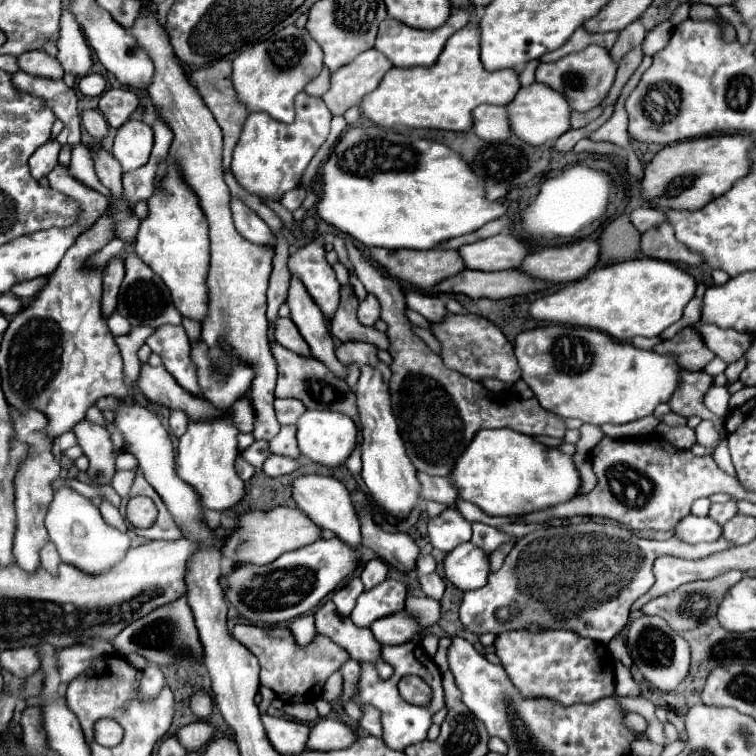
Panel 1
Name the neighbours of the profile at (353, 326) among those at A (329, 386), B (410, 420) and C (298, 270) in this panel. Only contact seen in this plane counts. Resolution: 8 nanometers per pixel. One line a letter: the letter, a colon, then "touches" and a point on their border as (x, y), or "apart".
A: apart
B: touches (387, 339)
C: touches (338, 303)

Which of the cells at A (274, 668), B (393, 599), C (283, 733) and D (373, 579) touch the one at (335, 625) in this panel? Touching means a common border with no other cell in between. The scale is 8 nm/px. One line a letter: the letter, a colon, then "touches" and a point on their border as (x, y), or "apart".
A: touches (335, 643)
B: touches (356, 625)
C: apart
D: apart

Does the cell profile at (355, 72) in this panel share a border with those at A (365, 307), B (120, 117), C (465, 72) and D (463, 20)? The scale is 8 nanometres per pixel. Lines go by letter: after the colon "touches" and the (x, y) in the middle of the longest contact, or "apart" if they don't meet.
A: apart
B: apart
C: touches (376, 87)
D: touches (385, 55)

